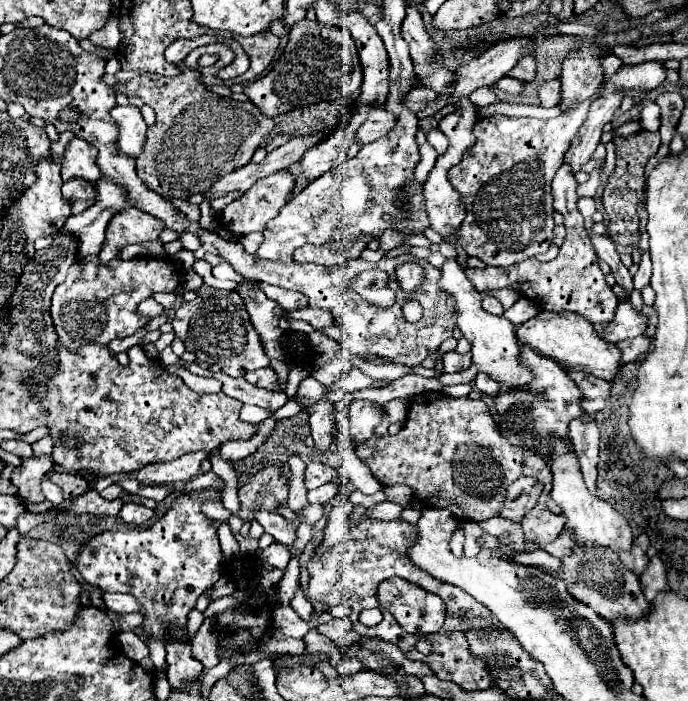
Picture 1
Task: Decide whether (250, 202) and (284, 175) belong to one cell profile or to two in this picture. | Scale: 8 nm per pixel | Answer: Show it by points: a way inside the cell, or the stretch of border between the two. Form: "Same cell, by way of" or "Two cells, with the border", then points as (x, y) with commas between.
Same cell, by way of (254, 190)

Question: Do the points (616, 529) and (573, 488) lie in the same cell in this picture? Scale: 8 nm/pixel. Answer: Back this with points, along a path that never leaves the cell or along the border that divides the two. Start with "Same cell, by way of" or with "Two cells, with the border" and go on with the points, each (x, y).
Same cell, by way of (603, 522)

